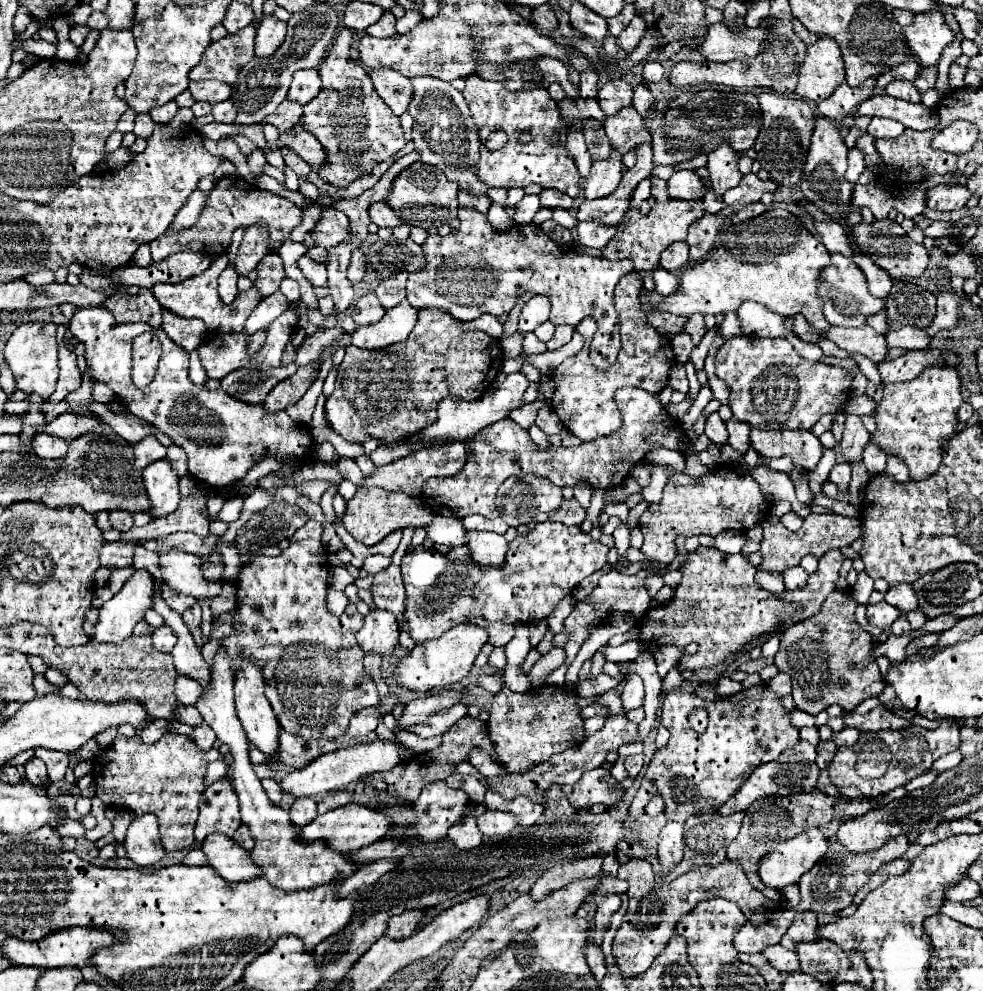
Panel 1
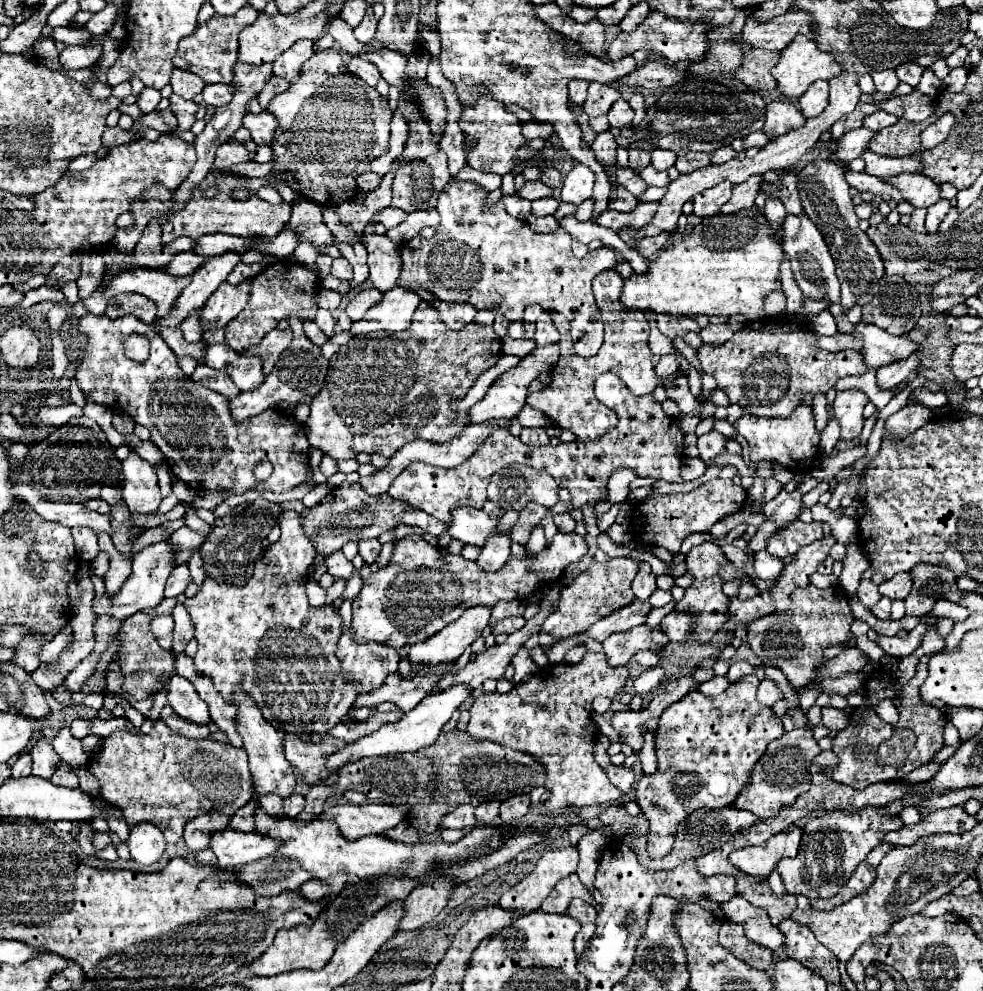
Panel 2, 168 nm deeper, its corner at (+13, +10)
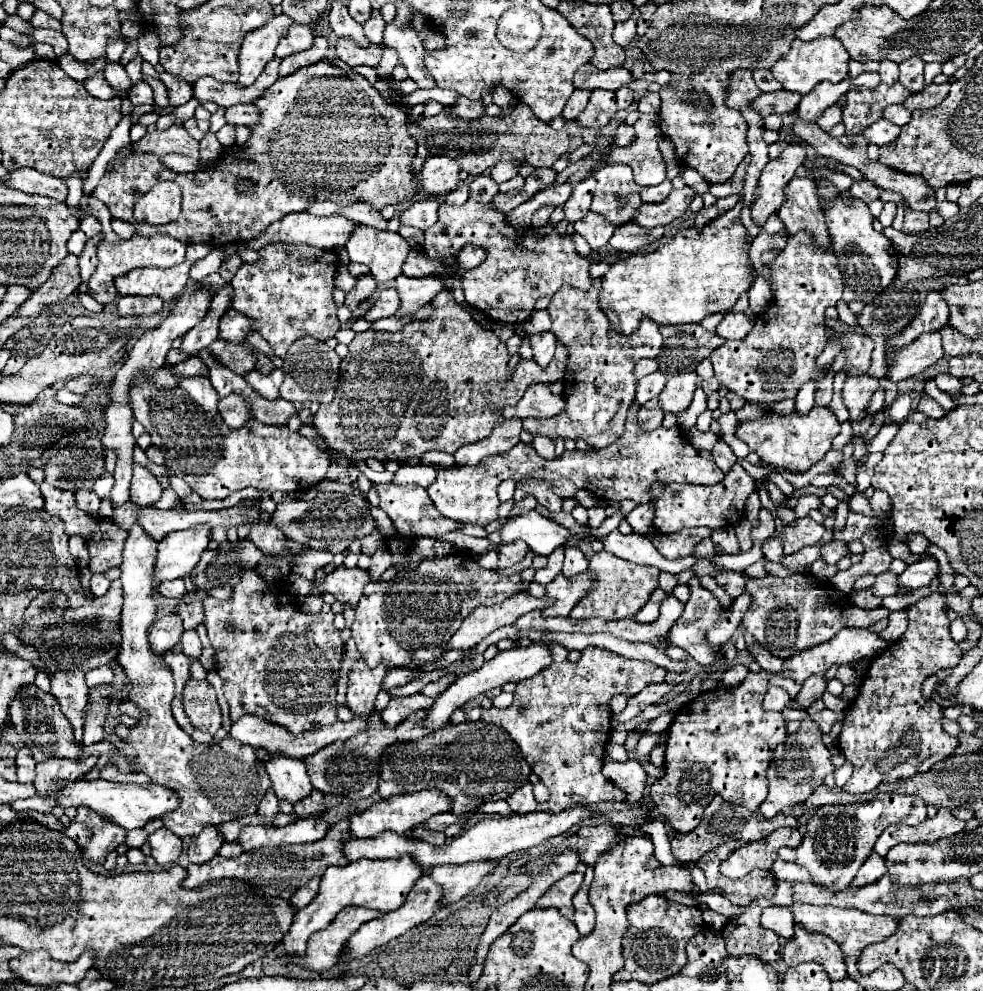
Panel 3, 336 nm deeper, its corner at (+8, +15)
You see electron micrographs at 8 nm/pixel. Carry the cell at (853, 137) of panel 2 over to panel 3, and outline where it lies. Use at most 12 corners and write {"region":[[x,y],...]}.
{"region":[[885,119],[863,131],[869,143],[881,145],[893,141],[901,131]]}

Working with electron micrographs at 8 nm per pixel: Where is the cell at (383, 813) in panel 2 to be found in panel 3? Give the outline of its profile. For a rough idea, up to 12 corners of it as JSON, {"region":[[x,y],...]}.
{"region":[[437,789],[381,799],[349,813],[355,837],[407,833],[451,811]]}

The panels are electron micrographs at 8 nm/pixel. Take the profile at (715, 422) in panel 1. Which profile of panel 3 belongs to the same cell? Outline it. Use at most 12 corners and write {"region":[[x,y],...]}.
{"region":[[717,441],[711,457],[727,473],[735,463],[735,453],[725,441]]}

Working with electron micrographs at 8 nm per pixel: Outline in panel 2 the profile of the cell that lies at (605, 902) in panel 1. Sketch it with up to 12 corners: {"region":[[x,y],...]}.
{"region":[[576,874],[558,882],[540,910],[564,914],[574,898],[590,902]]}

